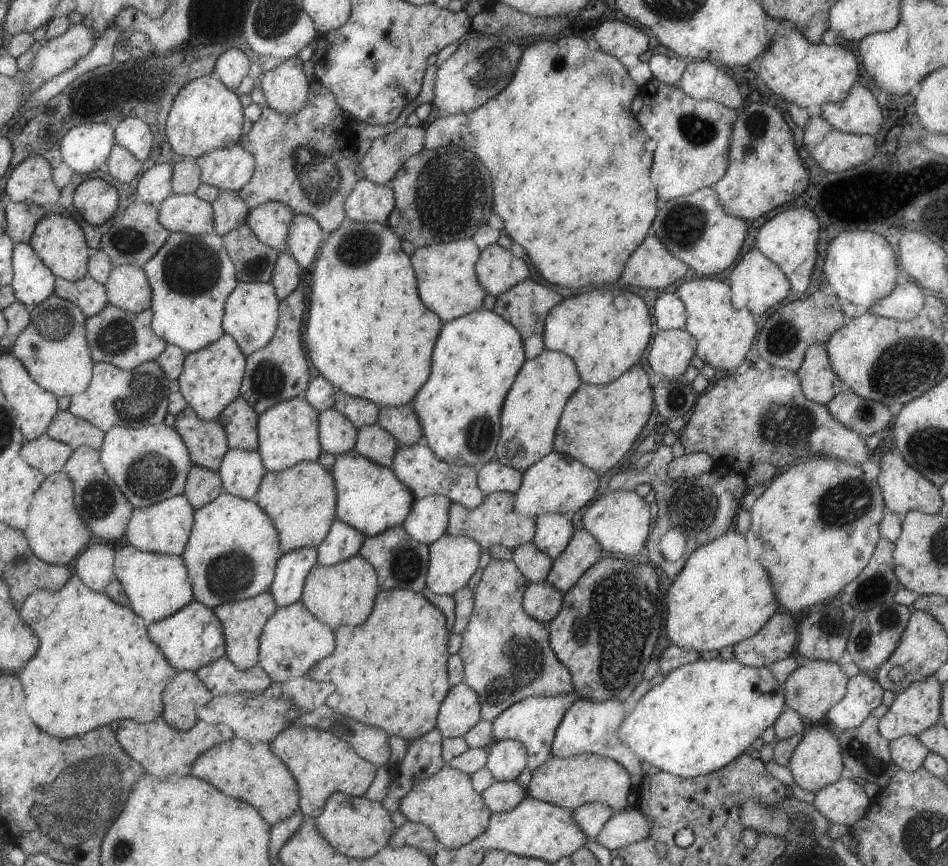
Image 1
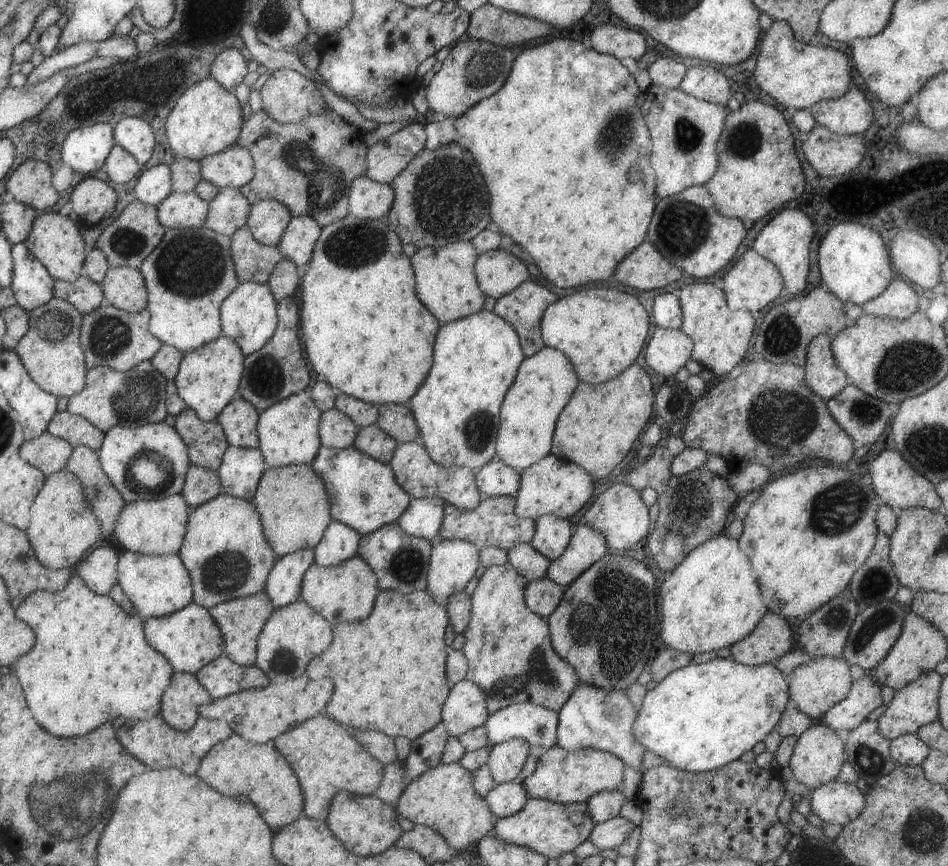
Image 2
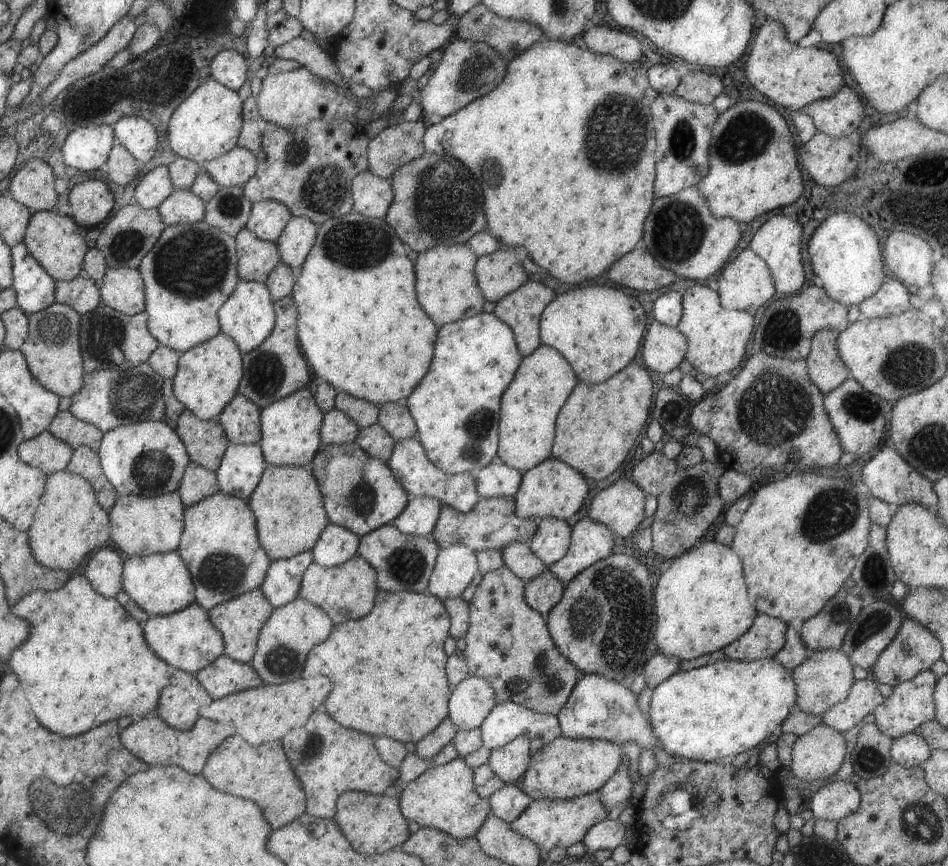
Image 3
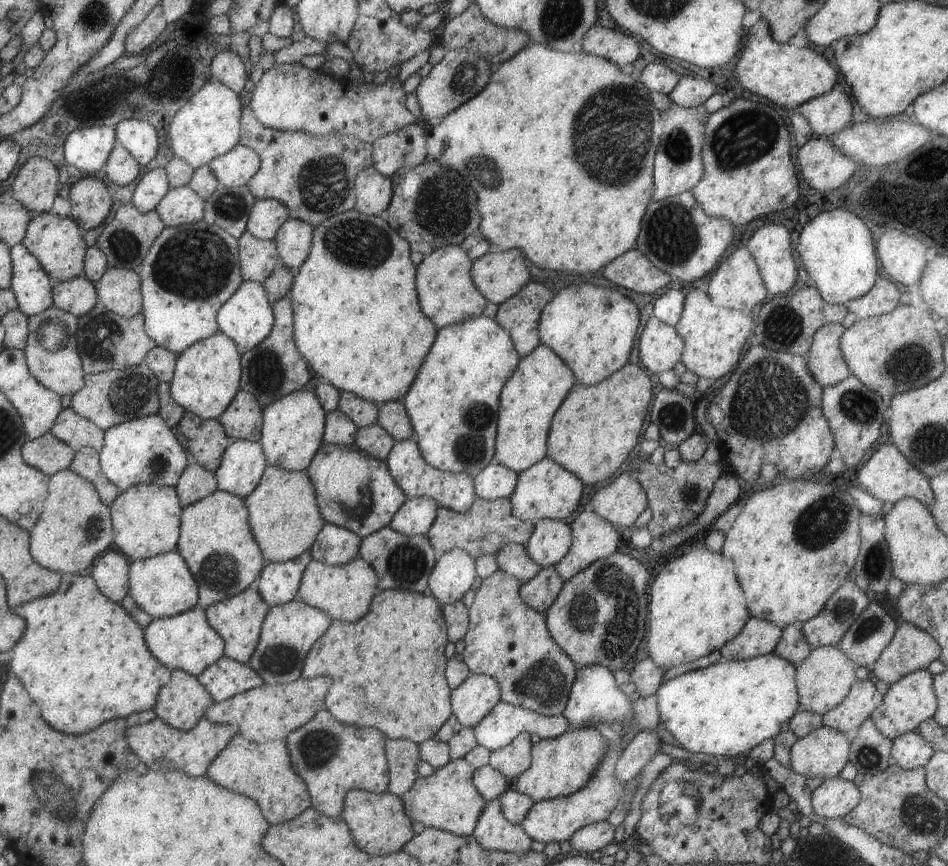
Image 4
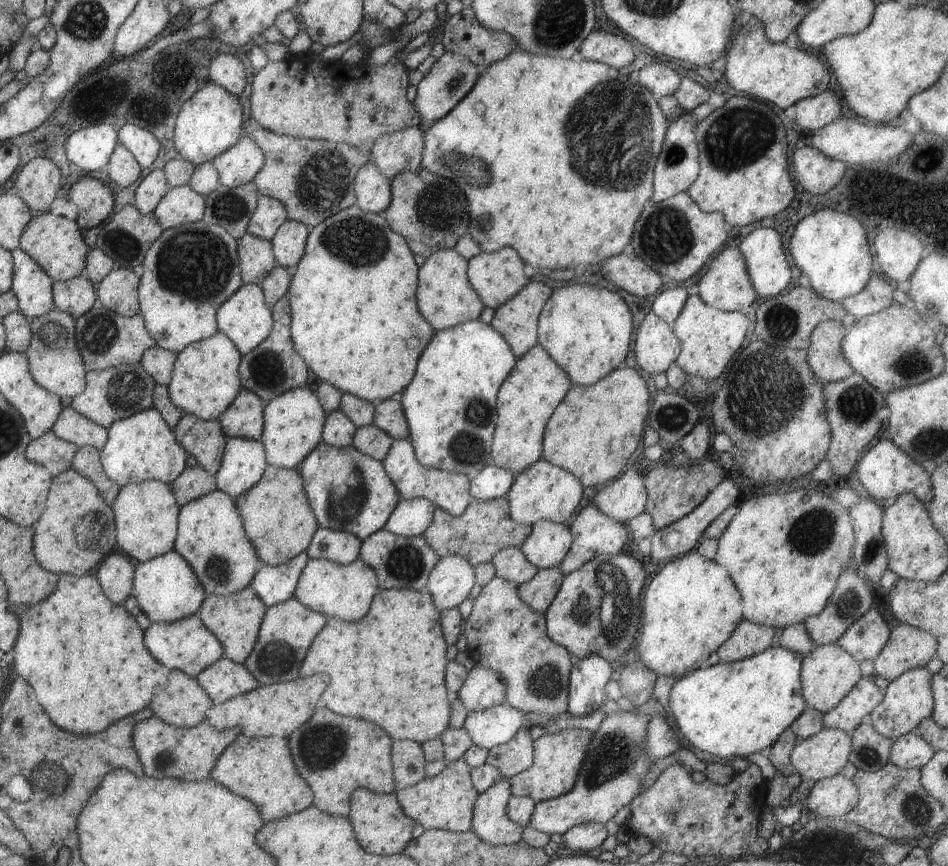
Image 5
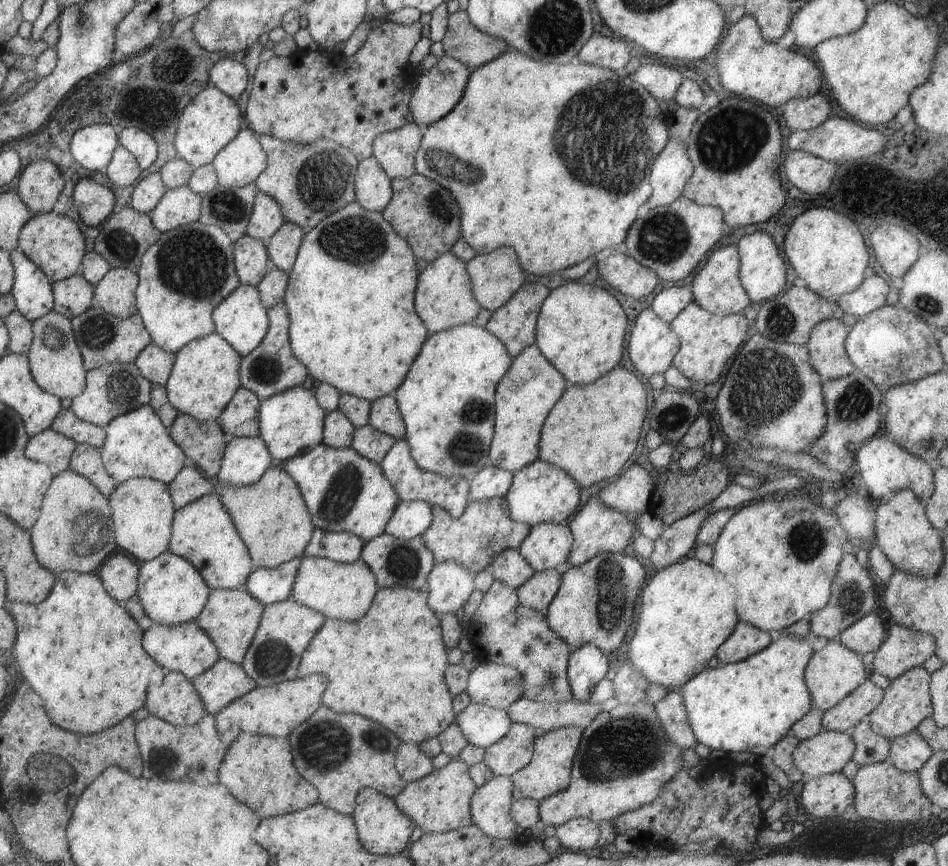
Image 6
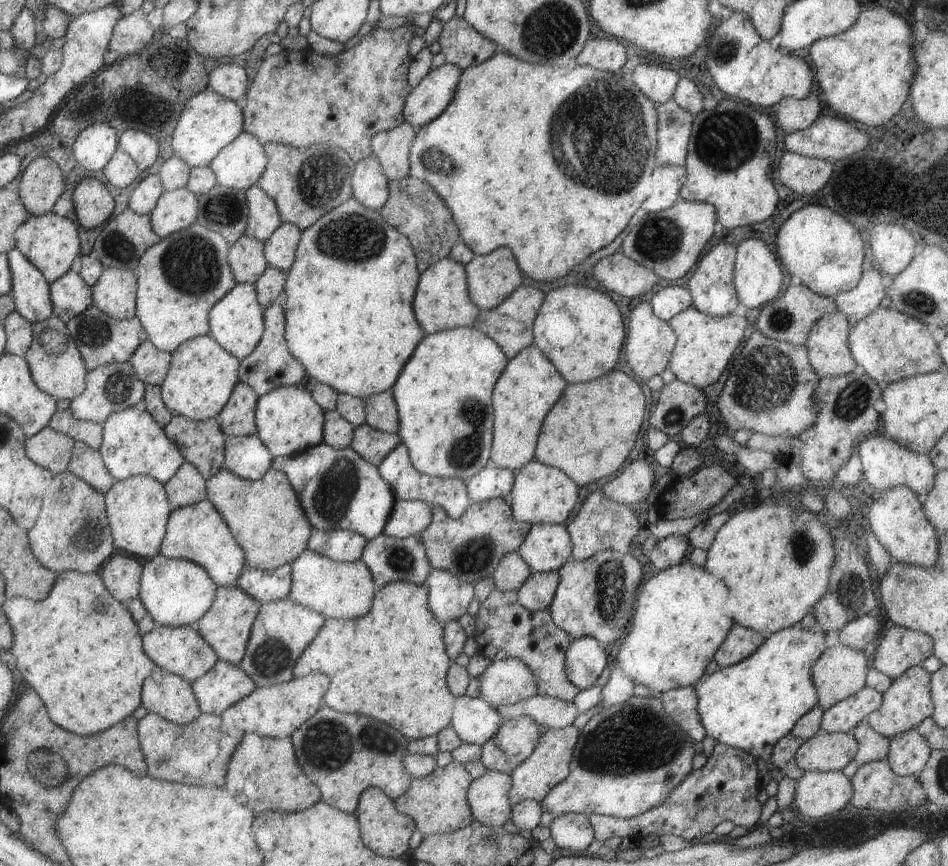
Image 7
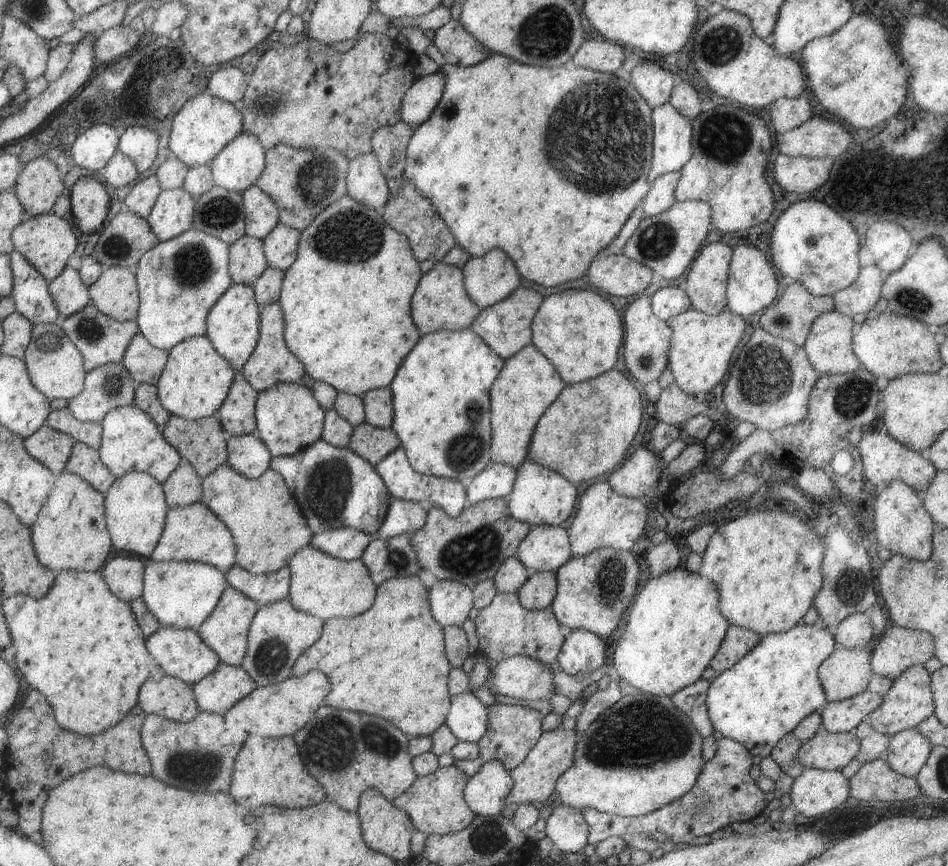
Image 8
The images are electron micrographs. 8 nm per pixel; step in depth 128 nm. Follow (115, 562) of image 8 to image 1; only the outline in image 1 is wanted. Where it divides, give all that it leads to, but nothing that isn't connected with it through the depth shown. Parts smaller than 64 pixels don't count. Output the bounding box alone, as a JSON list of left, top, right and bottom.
[73,541,114,593]

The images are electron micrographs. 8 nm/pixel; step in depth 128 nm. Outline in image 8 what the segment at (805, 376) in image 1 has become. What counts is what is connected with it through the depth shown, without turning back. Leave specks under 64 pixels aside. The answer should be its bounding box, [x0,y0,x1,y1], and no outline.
[803,310,859,375]

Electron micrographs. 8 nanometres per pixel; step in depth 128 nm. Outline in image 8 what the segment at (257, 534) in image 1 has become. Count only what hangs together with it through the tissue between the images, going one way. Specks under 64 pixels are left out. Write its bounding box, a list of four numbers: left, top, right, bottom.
[151,503,235,574]

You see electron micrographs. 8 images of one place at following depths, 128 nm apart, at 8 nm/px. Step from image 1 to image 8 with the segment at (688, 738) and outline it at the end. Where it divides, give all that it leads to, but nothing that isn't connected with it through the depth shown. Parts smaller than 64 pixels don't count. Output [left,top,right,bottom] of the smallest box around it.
[705,622,841,756]

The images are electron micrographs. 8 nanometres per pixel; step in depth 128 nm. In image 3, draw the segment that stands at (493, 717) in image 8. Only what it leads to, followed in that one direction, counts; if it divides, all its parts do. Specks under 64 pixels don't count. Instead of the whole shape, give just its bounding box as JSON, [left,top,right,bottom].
[488,737,530,785]

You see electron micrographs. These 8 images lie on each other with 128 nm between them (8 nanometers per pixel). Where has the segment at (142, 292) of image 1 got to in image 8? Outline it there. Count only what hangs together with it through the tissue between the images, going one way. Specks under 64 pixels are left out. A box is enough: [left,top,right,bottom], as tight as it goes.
[88,267,138,321]

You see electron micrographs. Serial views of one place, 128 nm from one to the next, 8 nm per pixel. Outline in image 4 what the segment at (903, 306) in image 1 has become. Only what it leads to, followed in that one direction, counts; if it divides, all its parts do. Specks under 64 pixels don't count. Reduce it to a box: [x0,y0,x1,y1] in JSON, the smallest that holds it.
[845,277,899,319]

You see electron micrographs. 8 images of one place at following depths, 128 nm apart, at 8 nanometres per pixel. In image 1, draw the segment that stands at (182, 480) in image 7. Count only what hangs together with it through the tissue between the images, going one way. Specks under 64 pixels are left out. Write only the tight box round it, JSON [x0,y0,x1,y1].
[183,464,223,509]

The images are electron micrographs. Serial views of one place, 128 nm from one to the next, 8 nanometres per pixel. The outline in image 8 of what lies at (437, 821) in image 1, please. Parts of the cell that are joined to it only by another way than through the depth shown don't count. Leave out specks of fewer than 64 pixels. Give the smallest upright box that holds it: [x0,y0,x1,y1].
[391,765,474,835]

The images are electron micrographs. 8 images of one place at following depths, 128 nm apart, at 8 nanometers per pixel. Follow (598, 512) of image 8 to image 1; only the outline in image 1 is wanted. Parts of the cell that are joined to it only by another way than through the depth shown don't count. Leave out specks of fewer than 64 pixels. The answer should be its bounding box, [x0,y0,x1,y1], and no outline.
[546,529,604,593]

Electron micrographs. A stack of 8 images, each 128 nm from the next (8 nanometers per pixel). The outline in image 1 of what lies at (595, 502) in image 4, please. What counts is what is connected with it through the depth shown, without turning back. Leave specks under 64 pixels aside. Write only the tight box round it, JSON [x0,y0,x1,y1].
[580,490,651,557]

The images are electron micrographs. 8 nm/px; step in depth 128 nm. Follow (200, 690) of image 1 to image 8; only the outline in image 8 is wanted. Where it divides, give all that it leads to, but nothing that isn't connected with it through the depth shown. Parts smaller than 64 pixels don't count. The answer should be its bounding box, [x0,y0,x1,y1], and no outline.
[137,674,199,723]

